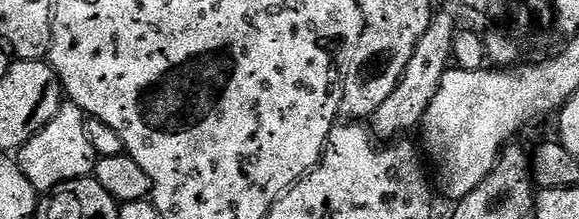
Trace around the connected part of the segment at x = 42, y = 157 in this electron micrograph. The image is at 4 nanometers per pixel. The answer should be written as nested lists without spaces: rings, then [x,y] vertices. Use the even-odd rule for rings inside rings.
[[[63,101],[62,107],[52,116],[52,120],[30,142],[22,145],[16,161],[21,166],[24,176],[28,176],[35,190],[45,192],[64,184],[68,180],[89,178],[97,164],[98,153],[92,148],[86,131],[87,115],[75,102]]]

